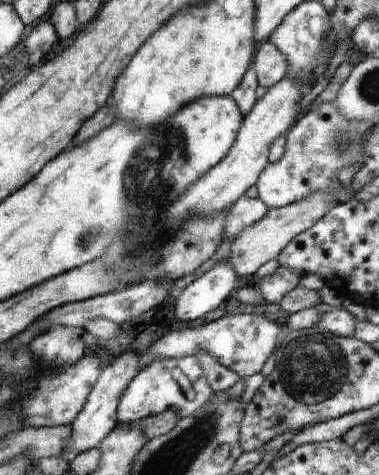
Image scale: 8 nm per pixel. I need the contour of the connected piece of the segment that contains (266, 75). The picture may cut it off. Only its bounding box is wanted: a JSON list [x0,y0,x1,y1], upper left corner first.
[252,40,289,90]

